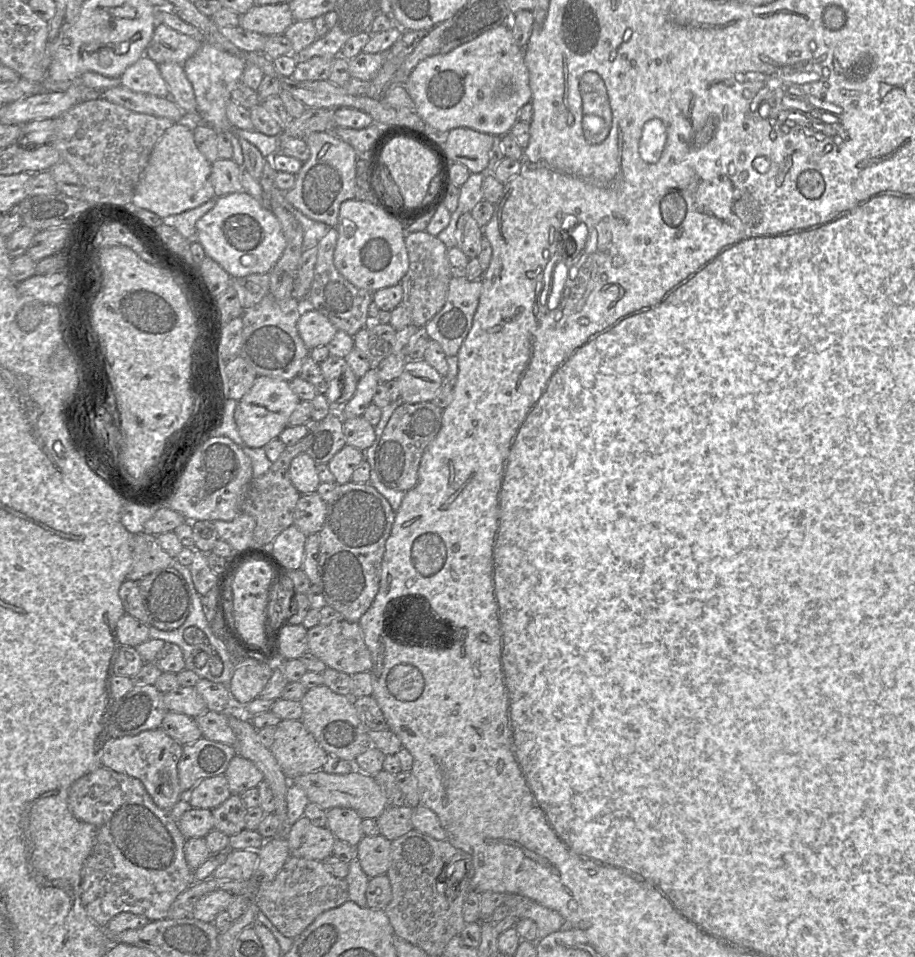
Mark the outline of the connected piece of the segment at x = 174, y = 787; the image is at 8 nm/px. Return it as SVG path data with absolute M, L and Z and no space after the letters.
M162 729L146 730L134 736L108 739L102 750L101 766L140 780L154 803L170 811L185 797L178 778L178 762L182 751L183 746Z

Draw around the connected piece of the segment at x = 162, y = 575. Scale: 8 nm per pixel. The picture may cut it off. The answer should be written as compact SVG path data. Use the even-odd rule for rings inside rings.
M157 569L136 582L152 626L172 631L185 622L191 612L191 593L179 571Z

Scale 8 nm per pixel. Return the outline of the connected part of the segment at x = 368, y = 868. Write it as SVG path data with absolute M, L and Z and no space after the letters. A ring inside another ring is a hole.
M364 835L356 846L356 858L370 879L387 874L391 862L391 841L382 835Z

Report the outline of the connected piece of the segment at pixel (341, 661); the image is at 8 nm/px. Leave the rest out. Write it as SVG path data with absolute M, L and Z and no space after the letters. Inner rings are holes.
M342 620L308 629L308 651L328 668L350 676L370 672L372 668L372 657L359 622Z

